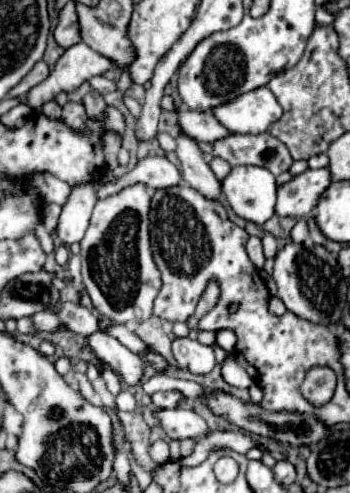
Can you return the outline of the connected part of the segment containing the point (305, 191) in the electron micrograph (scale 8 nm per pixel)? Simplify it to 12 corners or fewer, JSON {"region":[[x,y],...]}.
{"region":[[307,169],[277,189],[279,217],[309,215],[331,185],[327,169]]}

